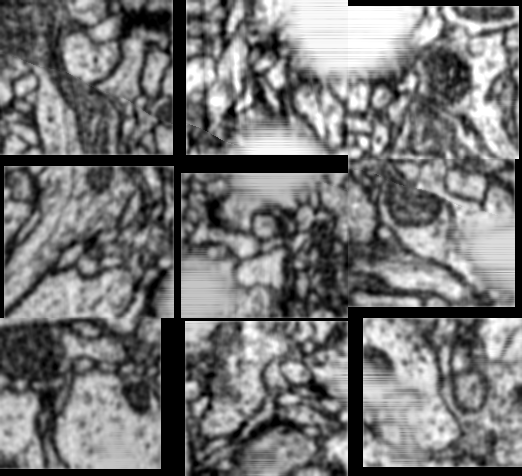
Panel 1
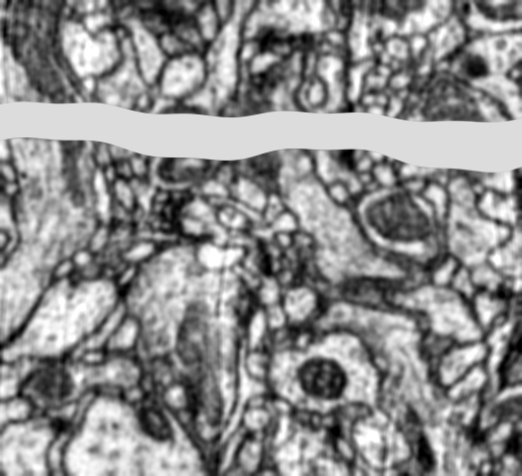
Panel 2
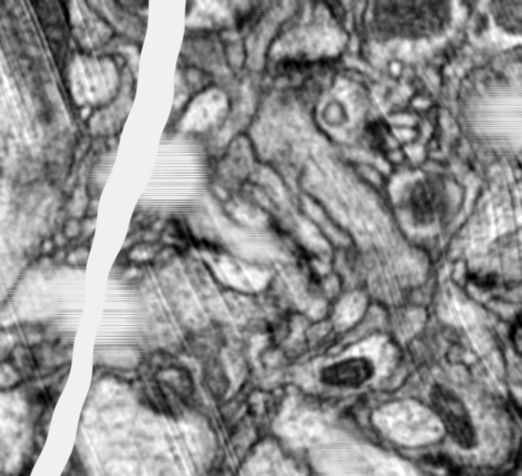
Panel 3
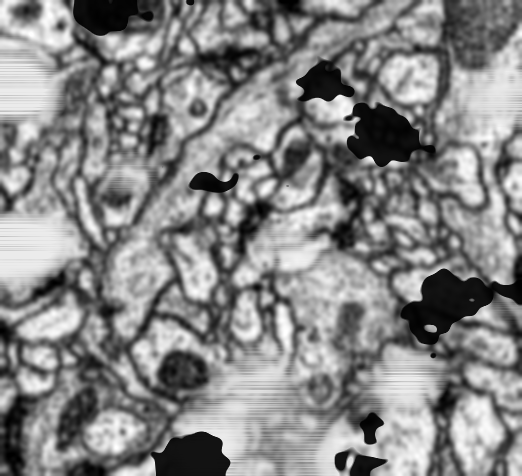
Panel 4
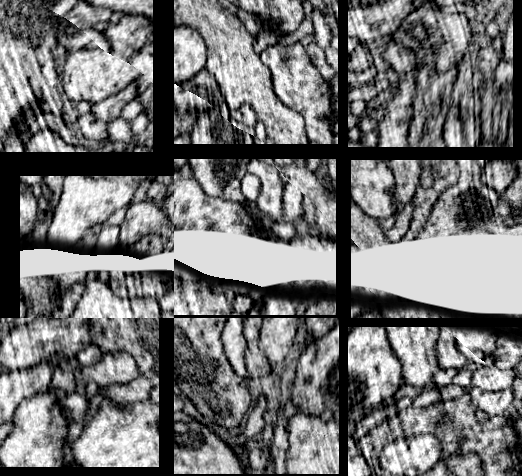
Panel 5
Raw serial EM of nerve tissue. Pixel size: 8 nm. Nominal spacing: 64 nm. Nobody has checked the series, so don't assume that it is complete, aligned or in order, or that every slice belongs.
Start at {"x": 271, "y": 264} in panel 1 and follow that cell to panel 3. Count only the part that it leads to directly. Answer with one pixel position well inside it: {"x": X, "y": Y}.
{"x": 241, "y": 277}

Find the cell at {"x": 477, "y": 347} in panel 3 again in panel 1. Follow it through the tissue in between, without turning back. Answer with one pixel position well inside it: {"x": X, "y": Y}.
{"x": 496, "y": 327}

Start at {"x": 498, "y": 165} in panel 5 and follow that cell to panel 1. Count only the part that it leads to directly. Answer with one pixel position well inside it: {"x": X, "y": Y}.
{"x": 466, "y": 186}

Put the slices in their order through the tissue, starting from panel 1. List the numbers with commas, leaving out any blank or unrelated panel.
1, 2, 3, 4, 5

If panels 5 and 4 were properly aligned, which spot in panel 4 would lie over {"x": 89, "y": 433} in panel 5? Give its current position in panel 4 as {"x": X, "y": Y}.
{"x": 423, "y": 415}

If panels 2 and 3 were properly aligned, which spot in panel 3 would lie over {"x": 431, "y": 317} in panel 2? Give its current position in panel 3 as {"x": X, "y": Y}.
{"x": 435, "y": 308}

